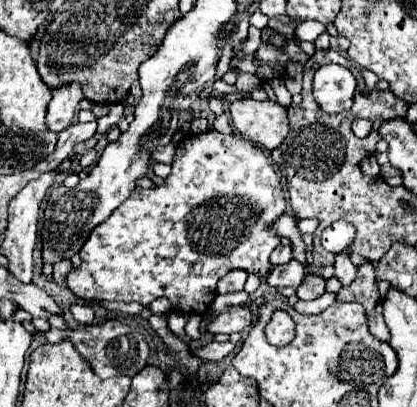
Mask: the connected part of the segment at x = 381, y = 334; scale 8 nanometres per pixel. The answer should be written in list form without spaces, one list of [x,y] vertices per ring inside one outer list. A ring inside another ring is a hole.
[[[366,262],[358,268],[356,280],[350,286],[340,288],[340,292],[336,294],[336,300],[338,302],[360,302],[366,308],[370,332],[378,340],[390,340],[390,330],[382,316],[382,298],[378,294],[376,270],[372,262]]]

